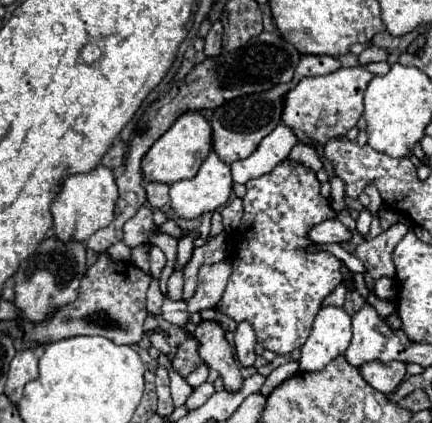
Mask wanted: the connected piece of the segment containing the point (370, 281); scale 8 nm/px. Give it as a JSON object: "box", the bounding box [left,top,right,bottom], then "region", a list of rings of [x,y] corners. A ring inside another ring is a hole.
{"box":[355,223,409,289],"region":[[[395,223],[393,227],[383,231],[379,237],[375,237],[371,241],[363,241],[361,245],[357,245],[355,255],[365,265],[363,277],[365,277],[369,289],[373,289],[375,281],[381,277],[395,277],[395,265],[393,265],[391,253],[395,249],[397,241],[401,241],[407,231],[409,231],[409,225]]]}

